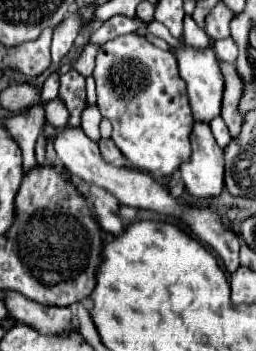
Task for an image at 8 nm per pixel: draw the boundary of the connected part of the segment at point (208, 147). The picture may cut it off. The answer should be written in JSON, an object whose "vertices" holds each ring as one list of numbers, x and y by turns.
{"vertices":[[197,123,193,127,193,155,189,163,183,163,181,167,181,177,187,187,187,193,191,197,197,197,201,201,217,199,225,191,225,159,223,159,223,149,215,143,211,129,205,127,205,123]]}

